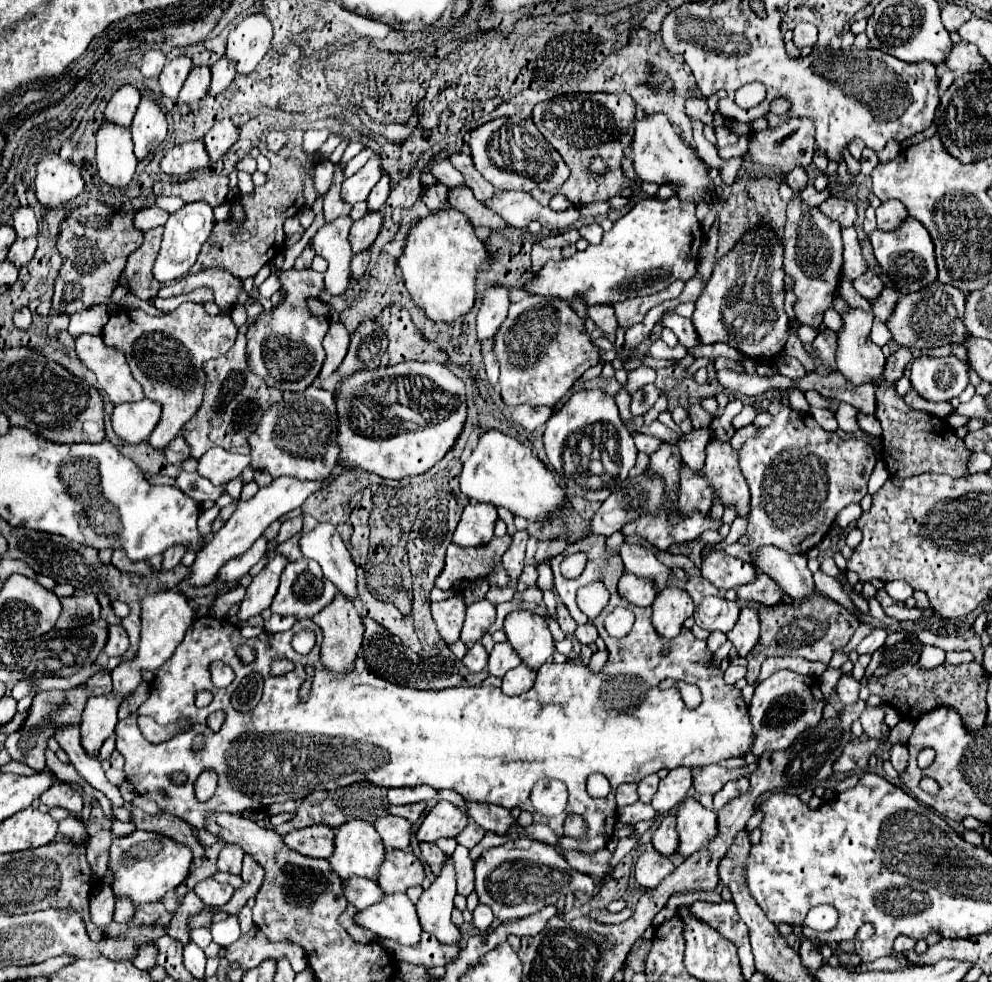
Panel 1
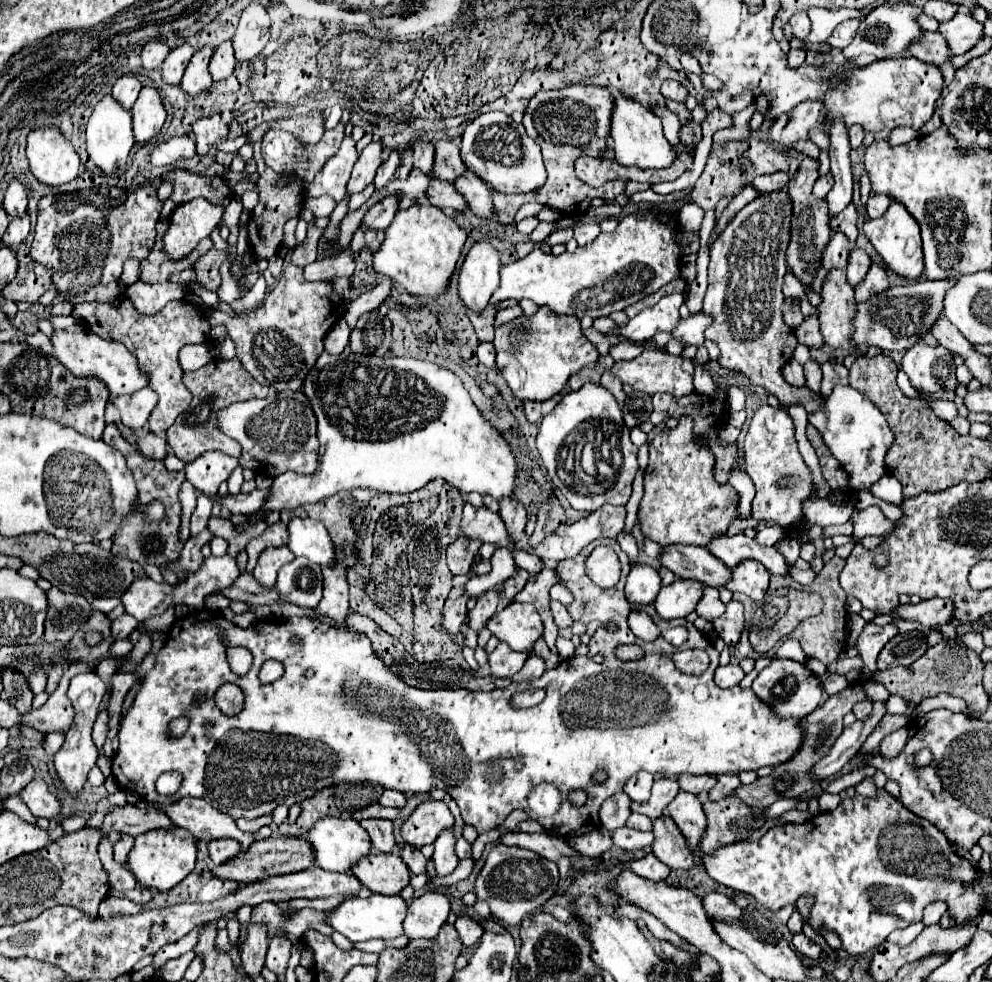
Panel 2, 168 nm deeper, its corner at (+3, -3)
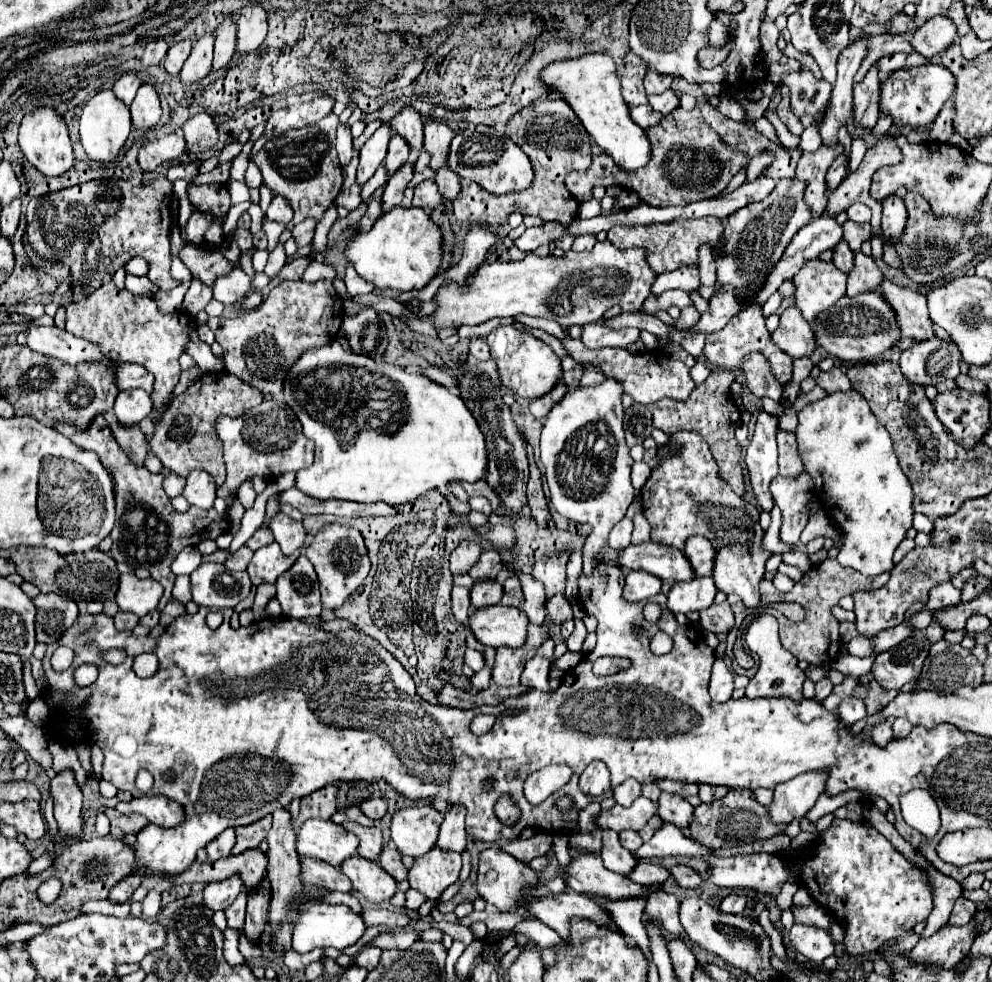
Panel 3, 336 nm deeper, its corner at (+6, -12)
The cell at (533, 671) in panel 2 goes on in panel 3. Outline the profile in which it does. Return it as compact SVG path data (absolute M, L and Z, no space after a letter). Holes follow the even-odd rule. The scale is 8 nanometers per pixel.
M532 657L520 677L520 683L528 689L542 689L548 691L548 673L550 673L550 661L544 657Z

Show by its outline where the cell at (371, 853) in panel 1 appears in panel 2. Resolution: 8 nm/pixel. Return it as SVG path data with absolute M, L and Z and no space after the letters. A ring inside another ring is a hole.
M333 816L321 818L309 830L307 840L315 852L317 866L323 870L329 870L329 872L347 872L359 858L367 856L371 850L371 840L369 840L367 832L353 818L333 818Z

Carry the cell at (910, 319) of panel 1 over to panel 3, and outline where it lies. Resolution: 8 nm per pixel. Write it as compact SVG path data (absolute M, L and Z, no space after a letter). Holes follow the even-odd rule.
M878 291L862 293L854 299L842 297L832 309L828 309L828 313L824 313L824 317L820 317L820 321L816 321L816 325L812 325L812 329L818 345L822 345L836 359L848 363L868 363L898 345L902 339L896 313Z

